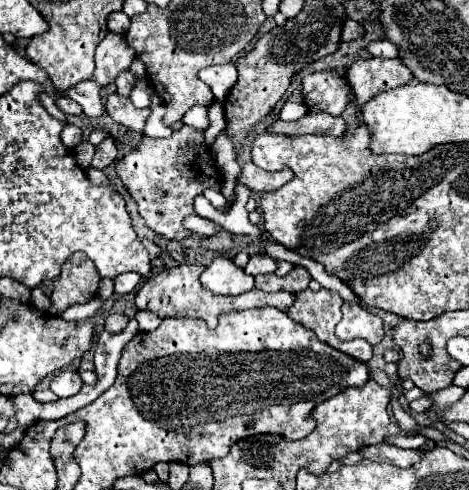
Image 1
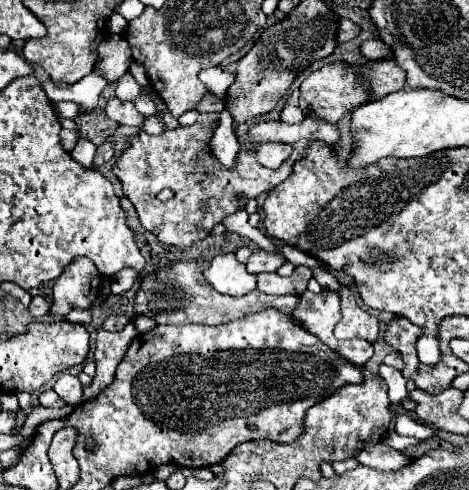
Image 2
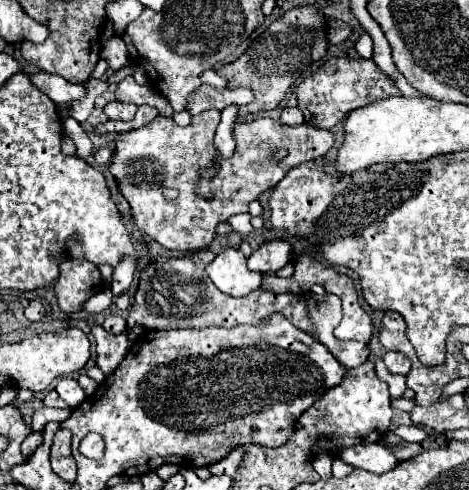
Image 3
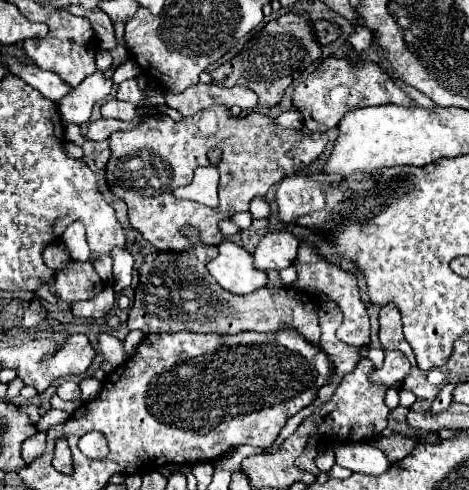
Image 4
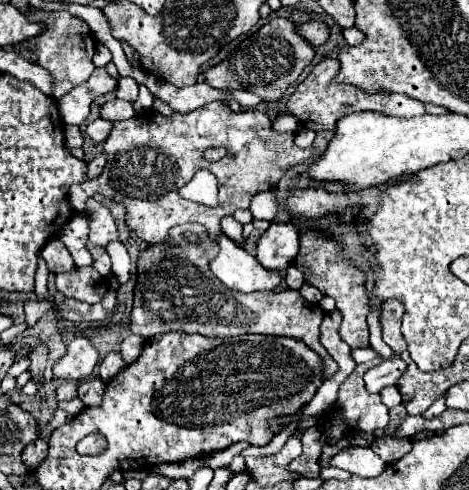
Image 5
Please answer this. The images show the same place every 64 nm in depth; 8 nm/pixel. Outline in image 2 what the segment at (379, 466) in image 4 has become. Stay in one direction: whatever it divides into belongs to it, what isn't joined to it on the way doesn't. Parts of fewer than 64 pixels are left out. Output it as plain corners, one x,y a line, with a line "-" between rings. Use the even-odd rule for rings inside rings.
378,442
374,446
372,444
364,446
354,458
360,464
370,466
370,468
378,468
378,470
398,470
398,468
404,468
408,462
412,462
410,456
386,446
384,442

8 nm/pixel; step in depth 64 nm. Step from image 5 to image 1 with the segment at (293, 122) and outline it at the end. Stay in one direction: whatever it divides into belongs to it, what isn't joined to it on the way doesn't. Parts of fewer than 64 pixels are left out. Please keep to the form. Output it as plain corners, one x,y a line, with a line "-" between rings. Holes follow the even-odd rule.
286,102
282,106
282,112
280,112
280,120
300,120
304,114
308,112
308,108
302,104
302,102

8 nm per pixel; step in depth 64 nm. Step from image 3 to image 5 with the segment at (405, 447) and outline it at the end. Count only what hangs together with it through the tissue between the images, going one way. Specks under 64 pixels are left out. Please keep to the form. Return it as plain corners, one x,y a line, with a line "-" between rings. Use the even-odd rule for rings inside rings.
384,436
384,438
376,438
370,448
384,460
384,462
396,462
400,460
404,454
410,452
412,448
412,438
392,438
392,436

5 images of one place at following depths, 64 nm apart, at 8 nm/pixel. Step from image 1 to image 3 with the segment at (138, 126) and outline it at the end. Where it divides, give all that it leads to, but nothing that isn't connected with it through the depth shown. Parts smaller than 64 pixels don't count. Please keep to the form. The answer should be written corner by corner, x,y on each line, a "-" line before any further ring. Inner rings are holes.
112,100
104,106
104,114
110,118
110,120
134,120
134,114
136,114
136,104
126,104
126,102
118,102
118,100

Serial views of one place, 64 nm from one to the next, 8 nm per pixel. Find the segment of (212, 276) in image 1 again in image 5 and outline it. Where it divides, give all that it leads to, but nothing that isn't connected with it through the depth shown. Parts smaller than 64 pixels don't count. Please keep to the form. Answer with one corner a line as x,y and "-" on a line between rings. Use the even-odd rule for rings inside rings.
222,234
218,244
220,254
210,262
210,270
226,288
248,294
256,290
272,290
280,284
280,276
276,272
262,268
250,252
228,236

